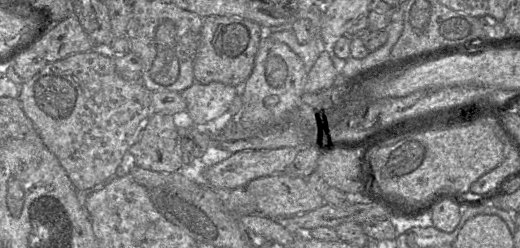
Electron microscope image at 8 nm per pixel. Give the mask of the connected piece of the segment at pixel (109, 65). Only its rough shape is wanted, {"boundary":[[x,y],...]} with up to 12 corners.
{"boundary":[[98,50],[18,99],[78,192],[116,178],[151,92]]}

